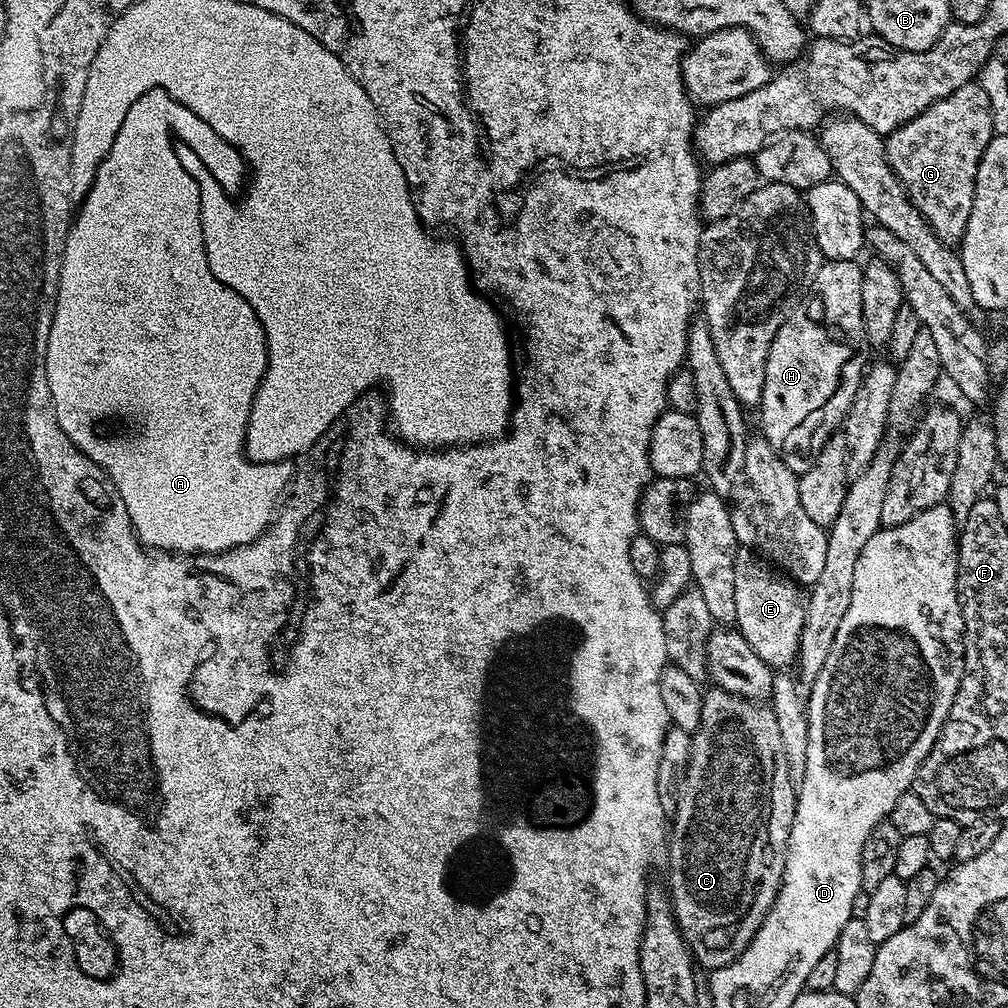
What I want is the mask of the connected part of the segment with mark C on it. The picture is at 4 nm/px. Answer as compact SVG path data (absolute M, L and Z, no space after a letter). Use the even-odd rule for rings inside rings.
M712 686L703 693L701 702L701 722L696 732L691 733L691 752L689 754L688 768L684 778L679 783L676 798L676 815L670 820L670 835L666 840L666 857L668 856L668 884L667 891L673 906L673 916L680 928L683 939L689 946L693 959L700 965L713 972L722 966L730 965L737 960L753 940L753 934L760 930L766 914L774 906L776 895L780 893L786 854L788 853L788 839L796 813L797 787L790 782L789 771L786 766L785 748L782 746L781 731L778 721L771 707L767 703L747 700L745 697L735 696L734 693L724 692L717 686Z

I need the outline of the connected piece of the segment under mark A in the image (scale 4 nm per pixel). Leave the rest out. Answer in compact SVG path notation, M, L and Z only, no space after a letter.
M153 86L150 90L146 90L142 94L142 98L138 98L134 102L134 106L130 106L126 110L126 118L122 118L120 129L118 130L118 138L114 138L110 150L104 156L104 161L101 162L98 166L98 170L94 174L92 183L87 185L85 192L88 193L85 194L84 201L82 201L81 204L79 201L78 211L75 213L72 227L67 229L64 238L64 257L59 266L59 275L56 282L56 309L52 317L50 317L50 323L48 325L49 337L56 338L56 335L60 335L61 338L64 339L58 341L57 344L55 341L55 343L51 345L50 352L52 357L47 363L48 378L50 381L48 389L50 390L50 398L52 399L52 413L56 416L57 426L60 427L62 435L71 442L78 451L84 452L89 456L114 482L116 493L122 498L122 502L126 502L126 514L130 514L132 529L136 531L136 538L140 541L141 545L143 545L145 549L159 550L164 554L215 554L218 552L228 552L232 548L240 548L243 544L255 544L257 540L263 537L265 532L269 531L270 525L277 515L278 505L282 500L282 493L294 480L294 468L291 468L293 465L289 463L289 461L275 460L273 464L256 464L252 460L249 460L244 454L244 439L246 438L246 430L248 429L250 410L254 406L256 391L262 382L264 371L268 365L268 343L266 342L266 334L262 330L262 322L258 322L258 314L254 314L254 310L250 310L250 306L246 306L245 300L242 299L242 294L230 290L230 286L222 286L222 282L217 282L214 278L214 274L210 274L210 266L208 265L209 249L206 247L206 237L202 234L202 214L200 213L202 197L200 197L200 188L196 185L195 178L184 169L183 163L185 161L182 157L178 154L174 154L174 146L179 142L186 146L189 153L193 152L193 154L196 155L197 162L205 168L205 173L207 173L208 176L217 177L220 175L219 167L224 168L228 172L230 191L234 194L240 194L245 191L246 165L240 158L240 151L234 146L220 144L218 146L208 147L204 144L204 139L206 139L206 125L204 125L200 119L194 118L194 114L190 114L186 110L186 106L174 102L174 98L170 98L170 94L162 87Z

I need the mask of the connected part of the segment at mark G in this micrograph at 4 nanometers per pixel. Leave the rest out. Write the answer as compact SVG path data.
M979 82L954 90L946 98L931 104L922 114L903 124L898 130L887 133L884 150L888 156L889 166L908 193L913 206L921 212L926 222L933 228L934 234L944 244L956 246L964 239L966 222L970 222L970 210L974 206L978 166L993 135L990 98L986 98L986 90L982 90Z

